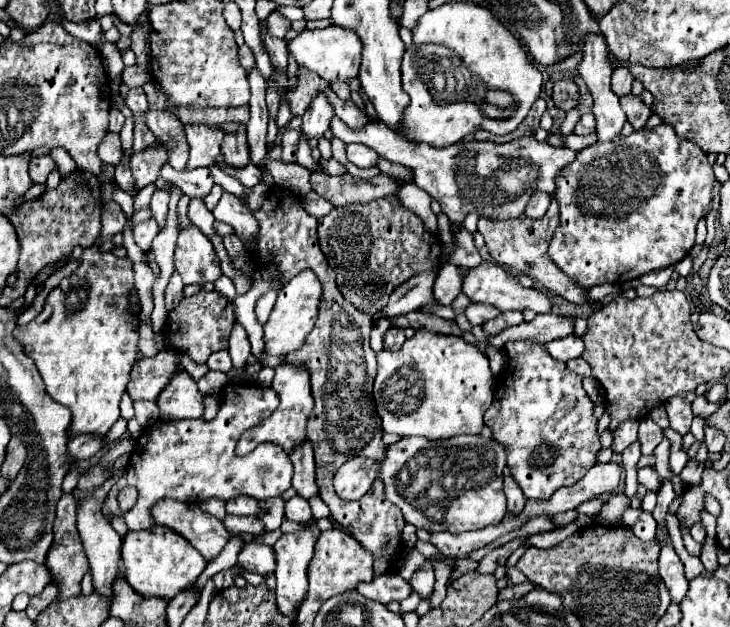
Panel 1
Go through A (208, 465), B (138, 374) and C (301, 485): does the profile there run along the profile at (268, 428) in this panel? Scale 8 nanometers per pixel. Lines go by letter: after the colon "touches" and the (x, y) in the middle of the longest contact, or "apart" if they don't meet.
A: touches (256, 425)
B: apart
C: touches (297, 445)

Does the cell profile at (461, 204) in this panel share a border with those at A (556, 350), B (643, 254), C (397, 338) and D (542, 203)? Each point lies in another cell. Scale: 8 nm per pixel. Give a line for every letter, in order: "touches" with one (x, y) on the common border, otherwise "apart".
A: apart
B: touches (560, 171)
C: apart
D: touches (531, 196)

